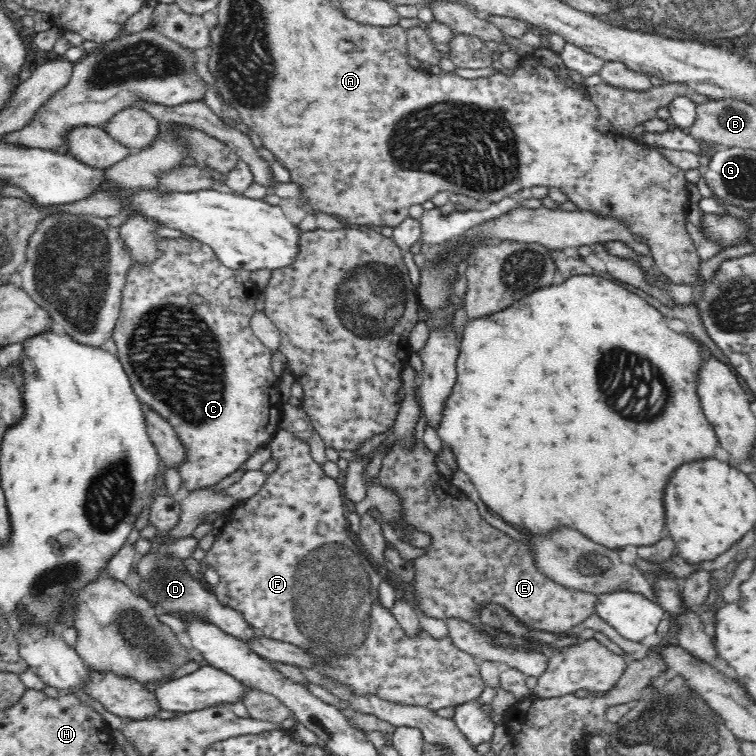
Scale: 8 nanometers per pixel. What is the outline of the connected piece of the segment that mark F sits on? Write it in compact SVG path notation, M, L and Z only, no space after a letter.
M279 428L269 445L272 457L278 460L278 468L268 475L268 480L260 492L256 493L253 498L243 500L244 502L240 501L240 504L234 508L234 512L227 516L228 523L226 523L224 532L215 538L212 548L204 559L204 562L216 570L221 578L218 586L212 587L212 592L216 595L230 596L227 606L239 611L246 623L252 625L257 633L304 649L313 658L319 673L328 680L333 680L334 683L350 689L350 693L354 697L356 695L374 695L374 697L394 703L394 705L424 707L433 711L450 707L454 709L468 701L477 700L487 686L480 675L479 660L476 656L460 650L452 642L449 634L436 638L420 626L418 632L411 636L400 626L394 614L391 614L391 610L382 606L382 602L379 601L379 584L385 581L384 570L367 558L366 554L363 554L362 546L356 546L354 540L349 538L347 510L342 503L342 492L340 492L338 482L334 478L324 475L321 466L312 459L308 443L298 439L298 436L293 435L290 431Z

